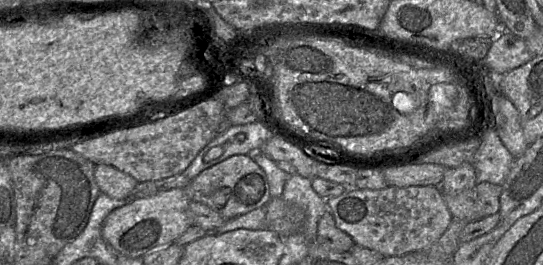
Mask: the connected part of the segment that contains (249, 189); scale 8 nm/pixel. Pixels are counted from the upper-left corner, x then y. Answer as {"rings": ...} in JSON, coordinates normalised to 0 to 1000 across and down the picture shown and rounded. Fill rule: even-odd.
{"rings":[[[431,585],[374,642],[339,709],[350,758],[374,766],[414,826],[488,777],[499,751],[488,649],[460,585]]]}

